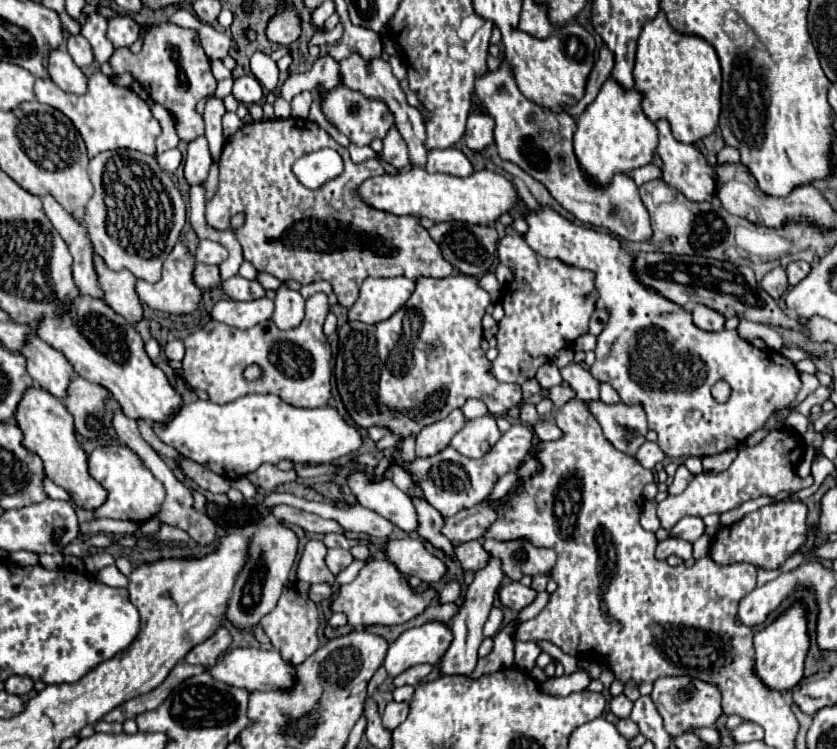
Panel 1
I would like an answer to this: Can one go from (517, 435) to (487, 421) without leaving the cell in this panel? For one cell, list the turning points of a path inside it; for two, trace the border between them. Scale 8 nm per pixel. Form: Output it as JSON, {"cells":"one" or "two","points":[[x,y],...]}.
{"cells":"two","points":[[450,445],[454,450],[468,458],[482,458],[498,442],[502,437],[502,433]]}

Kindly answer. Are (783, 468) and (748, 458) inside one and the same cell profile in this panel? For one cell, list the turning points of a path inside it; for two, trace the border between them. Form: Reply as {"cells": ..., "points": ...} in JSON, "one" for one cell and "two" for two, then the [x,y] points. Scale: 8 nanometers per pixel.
{"cells":"one","points":[[761,480]]}

